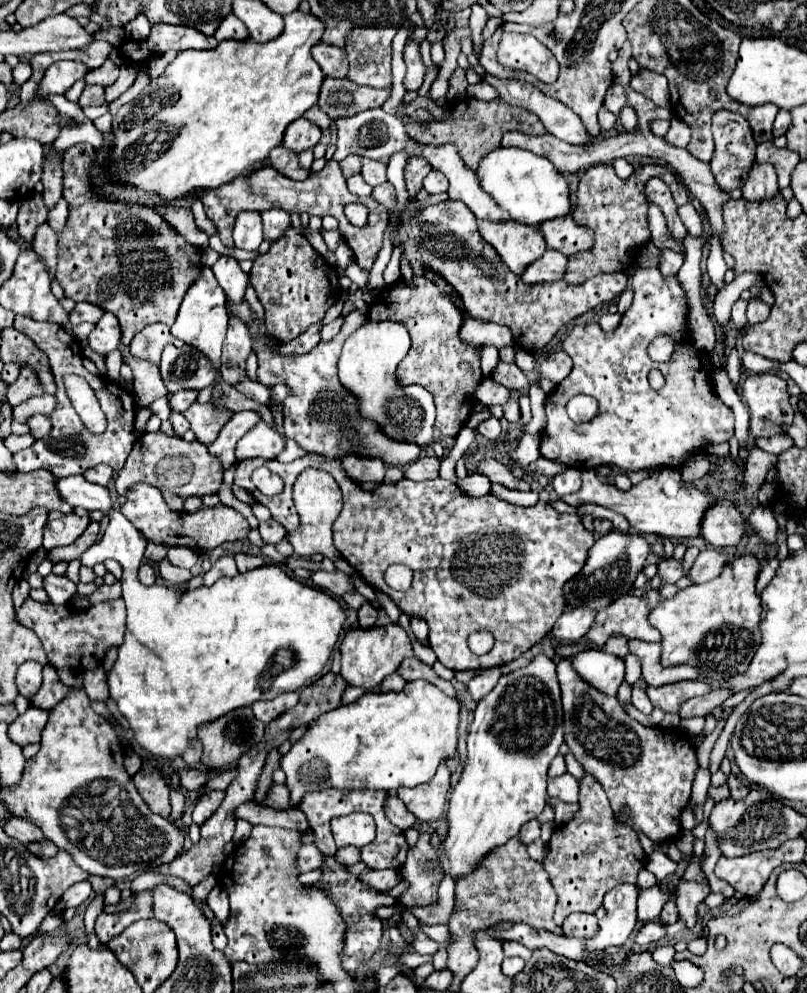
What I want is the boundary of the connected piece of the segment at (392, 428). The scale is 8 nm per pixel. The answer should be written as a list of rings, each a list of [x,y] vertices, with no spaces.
[[[367,319],[353,335],[347,337],[339,357],[339,381],[357,399],[363,419],[371,419],[393,441],[433,447],[435,403],[433,395],[421,385],[403,387],[397,381],[395,369],[409,351],[409,335],[401,323]]]

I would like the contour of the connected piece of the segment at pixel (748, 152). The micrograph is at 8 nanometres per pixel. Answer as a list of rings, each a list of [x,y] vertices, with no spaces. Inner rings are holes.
[[[717,111],[713,115],[713,139],[715,139],[715,153],[711,159],[711,171],[715,175],[715,181],[719,187],[723,187],[723,191],[733,191],[733,189],[741,189],[743,183],[747,181],[753,163],[755,163],[755,139],[753,139],[753,131],[747,123],[747,119],[743,119],[741,115],[729,113],[729,111]]]

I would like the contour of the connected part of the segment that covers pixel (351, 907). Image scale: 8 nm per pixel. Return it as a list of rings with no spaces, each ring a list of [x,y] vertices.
[[[329,857],[325,867],[323,867],[323,879],[313,883],[313,887],[327,887],[331,891],[331,897],[335,903],[339,903],[339,911],[343,911],[343,919],[347,919],[347,945],[343,951],[343,967],[347,971],[357,971],[361,965],[365,965],[381,947],[381,937],[383,937],[383,925],[381,919],[375,915],[375,911],[383,905],[393,905],[395,899],[387,897],[385,893],[375,891],[367,883],[363,883],[357,875],[349,873],[347,867],[335,857]]]

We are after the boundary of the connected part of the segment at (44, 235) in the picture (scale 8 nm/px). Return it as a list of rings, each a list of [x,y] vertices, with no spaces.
[[[49,223],[37,225],[35,237],[33,237],[33,251],[45,261],[47,271],[53,275],[55,263],[57,263],[57,233],[51,229]]]

